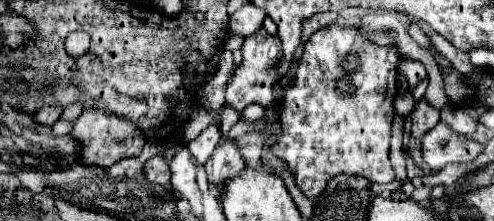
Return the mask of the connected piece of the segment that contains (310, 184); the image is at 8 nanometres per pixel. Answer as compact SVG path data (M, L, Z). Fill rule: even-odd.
M324 27L314 31L306 41L294 81L284 91L282 107L278 111L278 123L282 131L272 145L272 153L288 165L296 177L296 185L308 199L316 199L336 175L360 175L372 183L392 183L396 179L390 165L390 137L398 63L400 55L396 45L376 45L364 39L358 27ZM342 79L348 79L356 91L340 91L336 83Z

